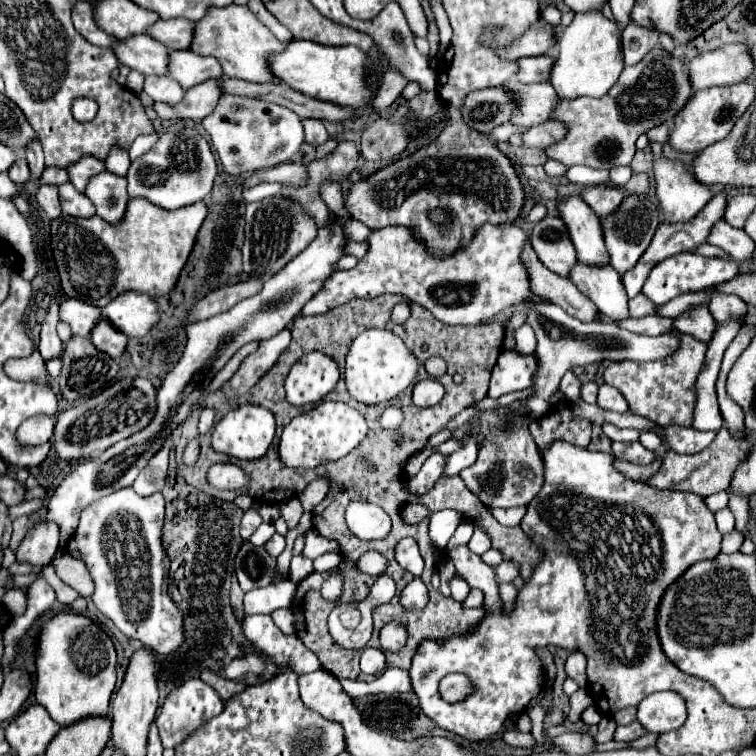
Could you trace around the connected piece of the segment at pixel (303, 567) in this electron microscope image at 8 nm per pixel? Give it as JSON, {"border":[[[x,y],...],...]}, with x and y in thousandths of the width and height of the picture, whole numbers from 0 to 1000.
{"border":[[[401,733],[388,735],[385,741],[385,767],[393,772],[396,767],[401,767],[403,762],[409,762],[414,757],[414,741],[403,738]]]}

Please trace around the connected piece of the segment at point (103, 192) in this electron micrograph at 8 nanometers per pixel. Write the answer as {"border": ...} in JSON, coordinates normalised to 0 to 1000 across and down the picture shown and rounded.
{"border":[[[134,228],[118,238],[112,259],[126,270],[128,286],[134,286],[139,294],[152,299],[163,291],[171,267],[165,235],[147,228]]]}

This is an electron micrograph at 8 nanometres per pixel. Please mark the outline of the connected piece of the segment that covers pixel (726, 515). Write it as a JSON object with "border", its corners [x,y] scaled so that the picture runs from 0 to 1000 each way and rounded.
{"border":[[[964,672],[946,677],[946,685],[948,685],[948,698],[954,706],[962,706],[972,698],[972,685],[970,685],[970,677]]]}

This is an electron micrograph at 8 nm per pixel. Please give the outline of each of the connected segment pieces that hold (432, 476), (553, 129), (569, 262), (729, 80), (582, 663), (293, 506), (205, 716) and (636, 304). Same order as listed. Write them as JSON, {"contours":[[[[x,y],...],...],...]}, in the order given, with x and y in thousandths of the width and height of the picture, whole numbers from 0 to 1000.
{"contours":[[[[573,601],[562,608],[560,619],[554,622],[554,627],[544,635],[538,635],[538,646],[546,653],[562,653],[573,646],[573,640],[581,635],[583,624],[586,624],[586,614],[589,614],[589,603],[586,601]]],[[[724,159],[713,167],[702,167],[692,177],[692,193],[694,196],[721,196],[721,193],[742,185],[745,180],[747,180],[747,167],[734,159]]],[[[718,288],[702,307],[702,323],[713,344],[739,365],[753,365],[755,352],[763,347],[761,328],[753,317],[747,296],[734,288]]],[[[962,58],[917,77],[911,85],[911,108],[919,119],[938,114],[967,114],[988,106],[996,93],[996,77],[988,61]]],[[[758,862],[758,865],[750,870],[750,878],[747,878],[747,889],[750,889],[750,894],[758,897],[769,910],[776,907],[774,881],[776,881],[776,870],[774,870],[771,862]]],[[[385,659],[380,664],[369,668],[370,684],[373,684],[382,700],[390,698],[396,692],[396,685],[401,680],[401,669],[394,659]]],[[[250,897],[239,907],[231,907],[226,918],[218,923],[218,931],[210,942],[210,974],[216,981],[216,989],[231,989],[250,974],[255,966],[261,966],[266,958],[271,958],[276,950],[287,947],[295,939],[295,926],[282,915],[276,905],[271,905],[263,897]]],[[[851,389],[840,392],[837,397],[832,397],[832,418],[835,421],[858,418],[858,415],[866,415],[866,410],[869,410],[869,405],[858,394],[853,394]]]]}

